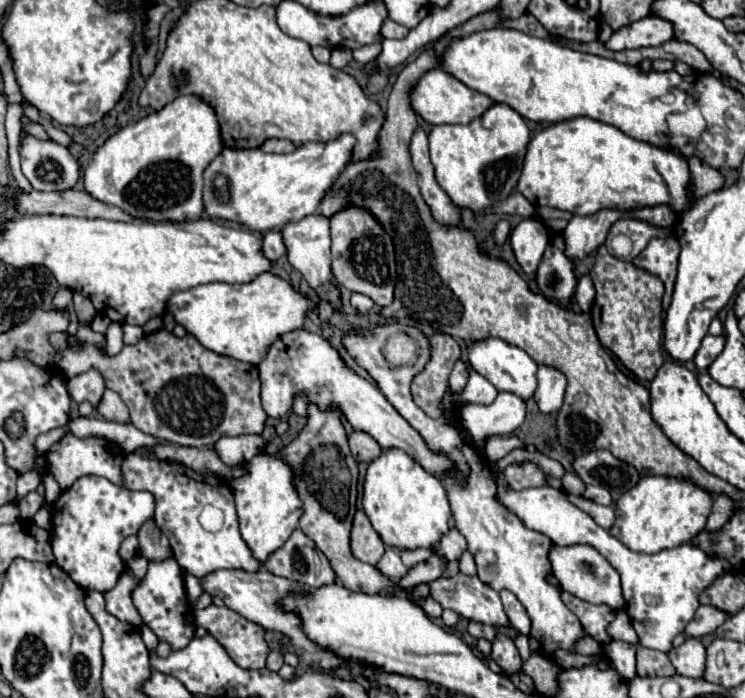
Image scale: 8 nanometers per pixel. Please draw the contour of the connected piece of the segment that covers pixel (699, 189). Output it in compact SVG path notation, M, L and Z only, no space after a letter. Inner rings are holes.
M696 156L688 158L688 168L690 168L690 182L688 190L694 198L702 198L704 194L710 194L714 190L720 190L724 184L724 178L718 170L710 168L706 162L702 162Z

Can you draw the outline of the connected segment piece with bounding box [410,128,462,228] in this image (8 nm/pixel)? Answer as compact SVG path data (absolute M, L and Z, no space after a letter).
M416 128L414 136L412 136L410 154L412 154L414 170L418 174L418 186L420 186L422 198L430 206L430 212L436 218L436 222L440 222L442 226L448 226L448 228L462 226L460 224L462 210L448 198L448 194L436 182L434 166L430 162L430 154L428 154L428 136L422 128Z

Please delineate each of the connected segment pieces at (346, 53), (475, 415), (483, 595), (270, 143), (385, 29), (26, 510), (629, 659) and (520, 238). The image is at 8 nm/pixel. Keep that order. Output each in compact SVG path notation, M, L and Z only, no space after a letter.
M334 48L332 50L332 60L330 64L334 68L344 68L352 60L352 50L350 48Z
M500 392L498 398L488 404L470 404L462 408L460 422L470 432L478 448L484 448L490 436L510 436L520 428L526 416L526 404L520 396Z
M462 572L448 576L448 578L442 576L434 582L430 582L430 594L434 600L438 600L442 604L442 608L450 608L468 620L474 620L480 624L490 624L496 628L500 628L500 626L510 628L510 620L502 608L498 592L494 588L490 588L488 584L484 584L478 576L466 576Z
M270 138L270 140L266 140L260 148L262 148L264 152L268 152L268 154L288 154L288 152L292 152L296 146L294 146L290 140Z
M386 18L384 24L382 24L382 36L384 38L396 38L396 40L400 40L400 38L406 38L406 28L400 26L400 24L396 24L396 22L392 22L390 18Z
M30 492L26 498L22 498L22 500L18 502L20 514L22 514L22 518L26 518L26 520L32 520L34 514L40 510L40 506L44 506L44 496L40 496L38 492Z
M612 640L604 652L612 660L614 668L622 678L626 680L636 678L636 646L620 640Z
M526 218L512 230L510 244L512 244L514 256L528 276L532 276L536 272L538 262L548 246L548 242L550 242L550 232L536 218Z

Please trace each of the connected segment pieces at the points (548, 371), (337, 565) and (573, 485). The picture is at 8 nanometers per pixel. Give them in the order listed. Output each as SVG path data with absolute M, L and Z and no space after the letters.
M538 364L538 388L534 398L544 414L560 410L564 400L564 390L566 390L564 372L556 370L554 366Z
M308 404L308 412L310 416L304 430L290 444L286 444L278 454L278 458L292 468L292 484L304 504L302 506L304 514L298 526L308 538L314 540L314 544L330 560L342 586L346 586L352 592L394 594L398 592L396 582L382 576L374 566L356 560L350 552L350 528L356 512L358 464L350 454L348 436L340 422L340 414L320 412L312 404Z
M566 472L562 476L562 488L568 492L568 494L582 494L584 492L584 482L572 474L572 472Z

